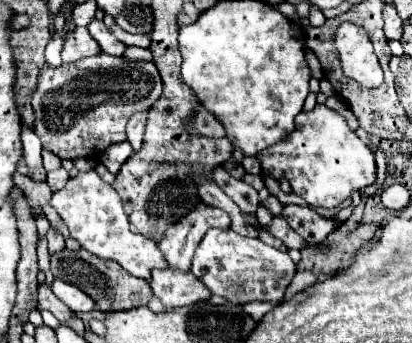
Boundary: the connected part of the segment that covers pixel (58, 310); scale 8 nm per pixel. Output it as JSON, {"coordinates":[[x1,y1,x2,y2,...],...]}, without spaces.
{"coordinates":[[40,284,40,288,38,288,38,310,50,310,60,322,66,322,66,320,74,320,76,318,76,314,70,310,70,308,66,308,52,292,50,292,50,288,46,286,46,284]]}

